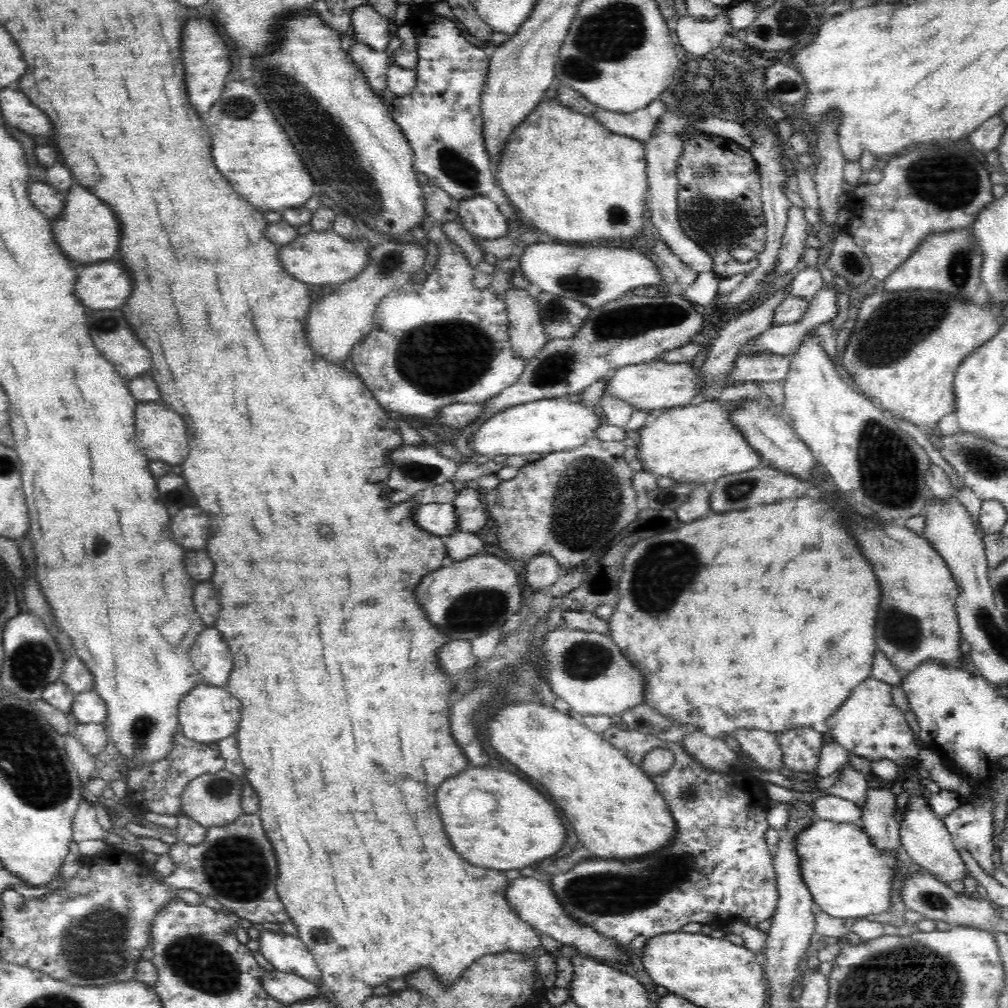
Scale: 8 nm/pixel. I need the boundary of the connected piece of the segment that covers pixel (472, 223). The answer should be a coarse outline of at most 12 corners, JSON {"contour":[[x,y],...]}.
{"contour":[[488,196],[458,202],[458,221],[481,239],[504,239],[508,218]]}

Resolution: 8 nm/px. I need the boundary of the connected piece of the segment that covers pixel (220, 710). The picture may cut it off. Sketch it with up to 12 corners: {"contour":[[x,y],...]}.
{"contour":[[200,682],[182,697],[178,720],[196,743],[234,735],[241,702],[226,686]]}

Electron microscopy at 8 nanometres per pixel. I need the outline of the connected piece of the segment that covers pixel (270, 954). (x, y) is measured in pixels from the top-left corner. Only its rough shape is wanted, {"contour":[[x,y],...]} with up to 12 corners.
{"contour":[[261,929],[259,958],[319,984],[314,955],[298,936]]}

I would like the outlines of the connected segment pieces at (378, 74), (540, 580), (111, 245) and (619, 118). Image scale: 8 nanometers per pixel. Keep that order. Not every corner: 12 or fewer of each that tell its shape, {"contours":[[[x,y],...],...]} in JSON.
{"contours":[[[362,43],[345,46],[371,91],[387,88],[389,56]],[[550,554],[534,555],[524,578],[536,591],[552,586],[563,573]],[[72,186],[52,224],[72,264],[108,260],[118,220],[86,188]],[[659,98],[631,113],[599,108],[612,132],[645,141],[666,110]]]}

